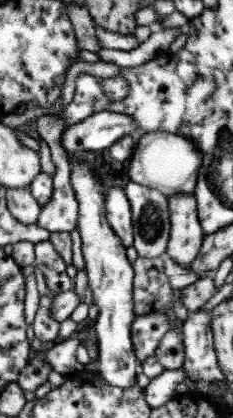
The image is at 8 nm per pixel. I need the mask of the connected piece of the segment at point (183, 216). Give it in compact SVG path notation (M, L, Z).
M192 193L168 196L167 209L169 237L165 253L176 265L186 268L194 261L205 236L198 222L195 198Z

